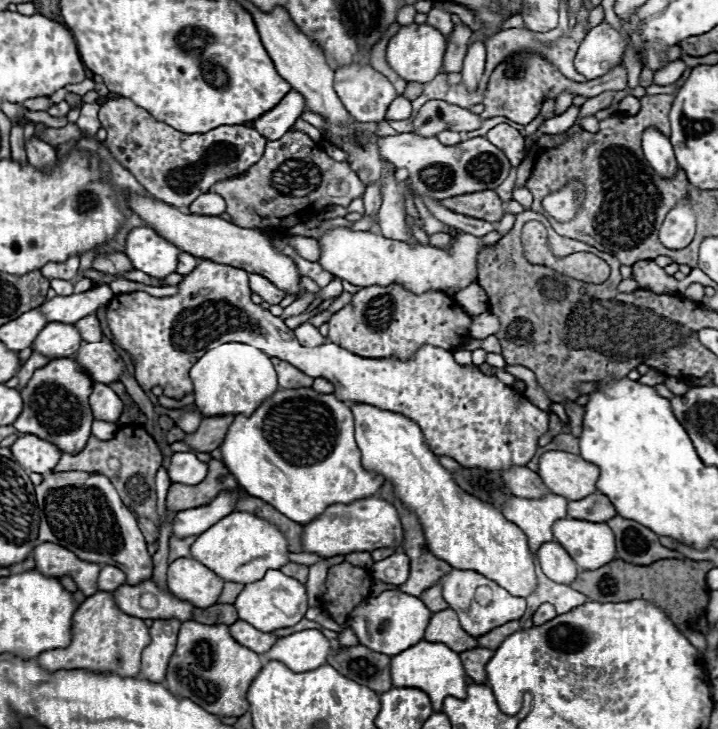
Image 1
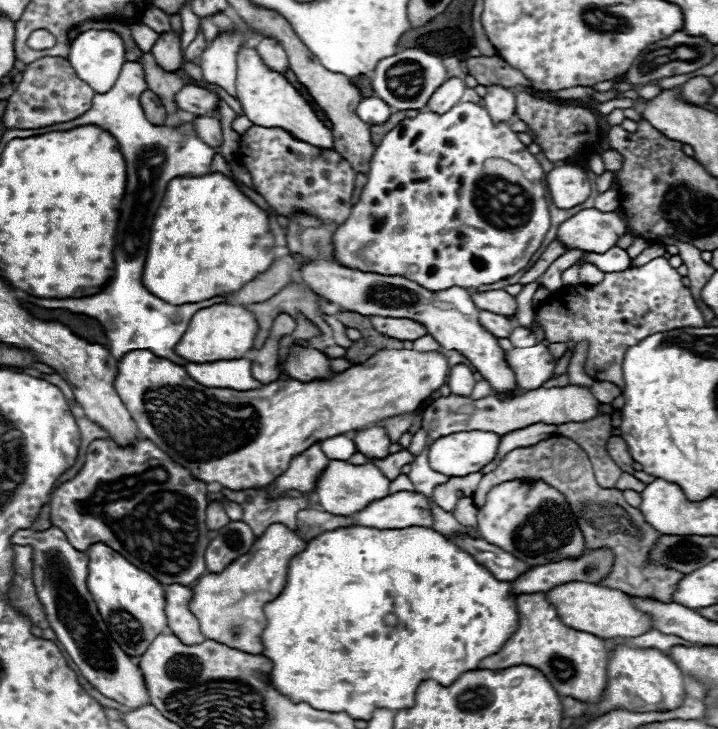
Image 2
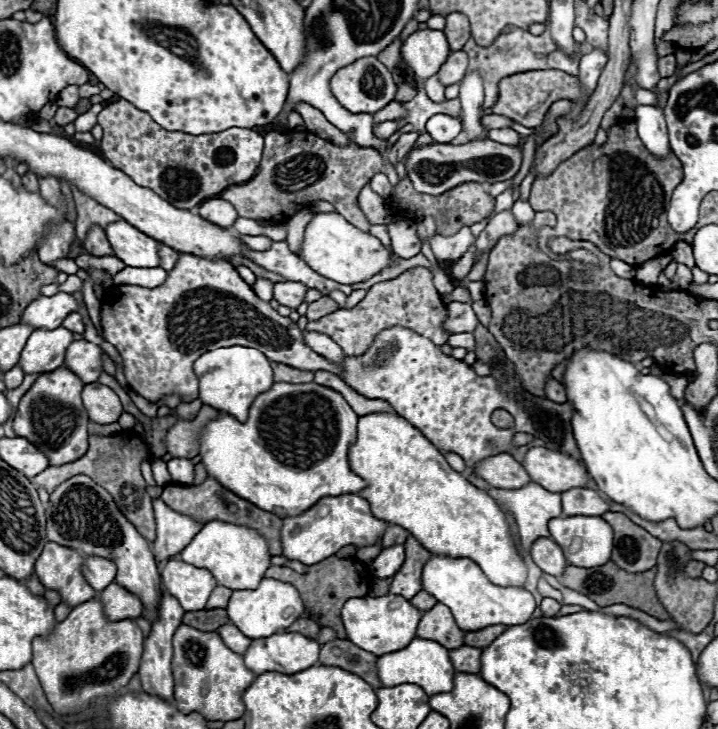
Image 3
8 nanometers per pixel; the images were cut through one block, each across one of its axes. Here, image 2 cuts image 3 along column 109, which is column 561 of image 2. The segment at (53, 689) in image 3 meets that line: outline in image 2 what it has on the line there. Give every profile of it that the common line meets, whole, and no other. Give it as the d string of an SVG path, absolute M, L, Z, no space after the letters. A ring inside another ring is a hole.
M544 592L520 594L516 598L516 608L520 614L518 630L508 638L508 642L502 646L500 652L484 658L478 668L498 670L498 668L508 668L518 664L534 666L540 672L544 672L544 676L552 682L552 686L560 696L572 696L574 700L588 702L588 704L600 702L608 686L606 640L566 626L558 618L554 604L548 602Z

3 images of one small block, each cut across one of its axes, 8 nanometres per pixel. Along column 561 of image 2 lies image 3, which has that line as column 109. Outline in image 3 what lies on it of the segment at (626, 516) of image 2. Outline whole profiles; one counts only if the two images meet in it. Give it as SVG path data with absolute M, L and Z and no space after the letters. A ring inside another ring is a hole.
M122 430L122 432L112 434L112 436L92 434L88 438L88 444L90 444L90 448L80 460L74 460L72 464L62 464L62 466L48 466L44 472L40 472L34 478L34 484L44 486L48 492L52 492L56 488L56 484L68 480L70 476L86 474L114 496L122 514L138 528L138 532L146 540L152 542L156 538L156 520L154 520L154 510L152 510L152 498L146 492L146 482L144 482L142 472L140 472L140 464L144 460L152 458L150 446L134 430Z

